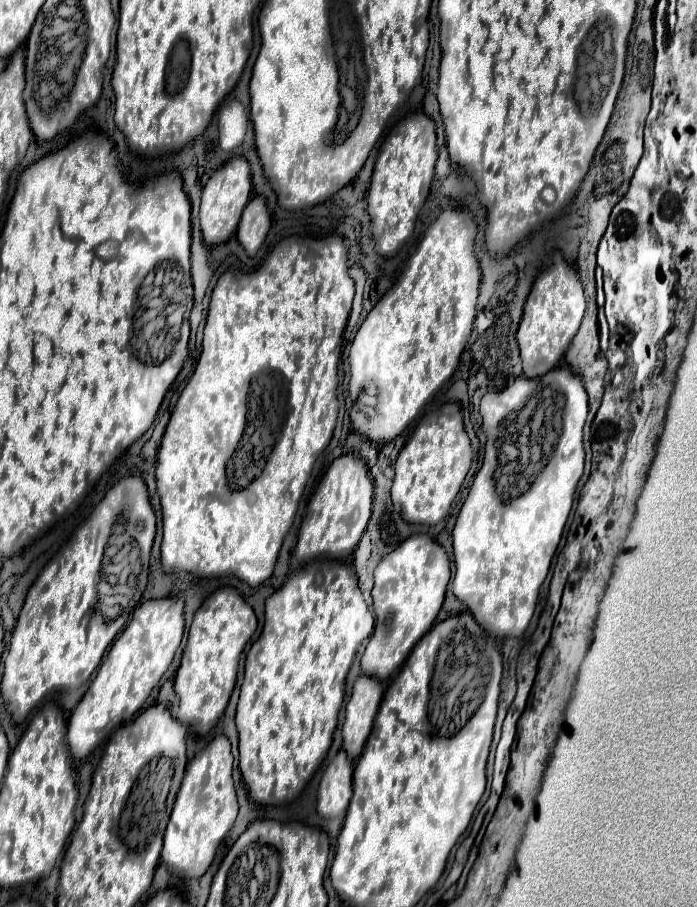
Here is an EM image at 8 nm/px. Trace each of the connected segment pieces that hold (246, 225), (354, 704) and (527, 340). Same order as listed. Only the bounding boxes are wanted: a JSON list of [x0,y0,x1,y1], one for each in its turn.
[[237,196,271,256],[343,676,383,760],[515,256,585,378]]

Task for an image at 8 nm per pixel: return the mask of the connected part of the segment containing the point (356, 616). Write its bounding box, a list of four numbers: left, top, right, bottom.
[235,564,373,805]

